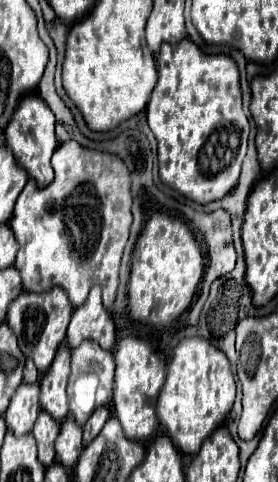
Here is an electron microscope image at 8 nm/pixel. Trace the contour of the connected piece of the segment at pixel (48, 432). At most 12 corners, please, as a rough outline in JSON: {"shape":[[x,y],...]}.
{"shape":[[39,412],[33,428],[37,456],[43,466],[55,462],[59,424]]}

